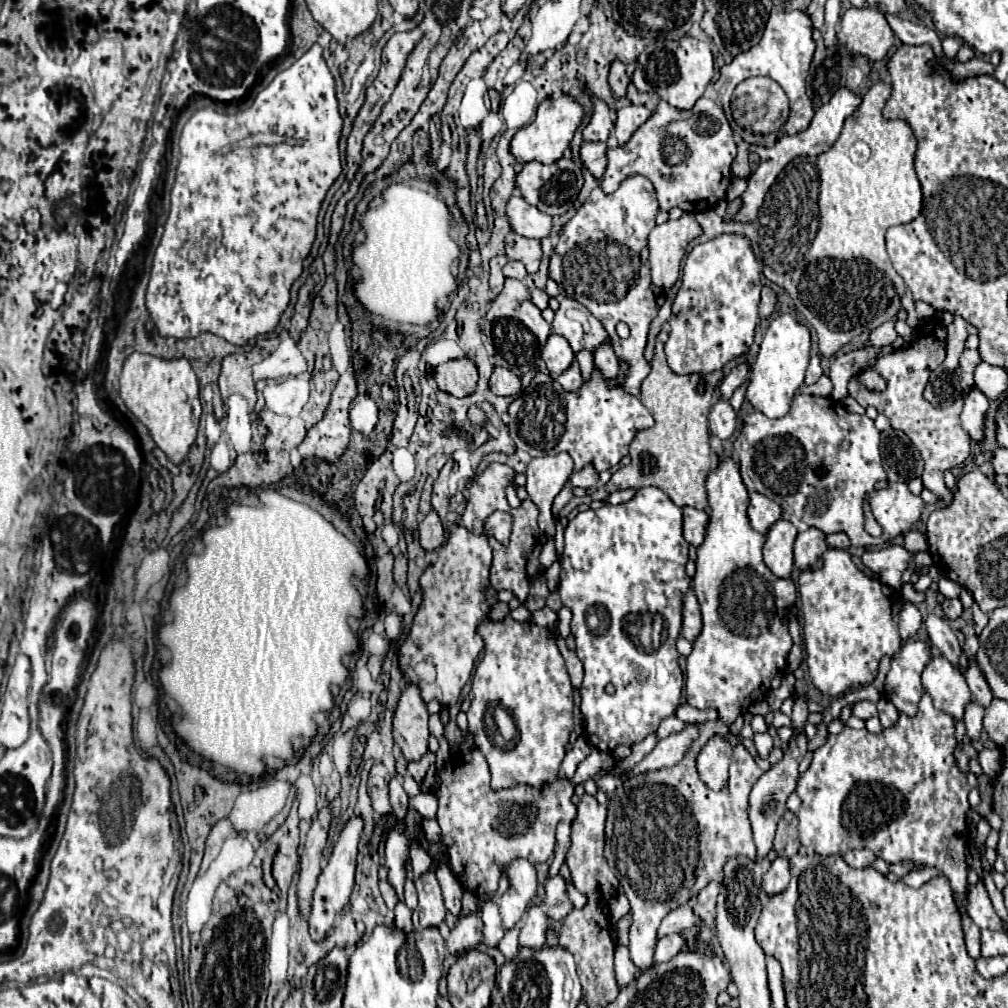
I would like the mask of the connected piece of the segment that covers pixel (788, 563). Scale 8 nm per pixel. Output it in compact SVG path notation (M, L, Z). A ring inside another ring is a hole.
M778 520L774 528L766 534L766 544L764 544L764 564L778 576L778 578L790 578L792 576L792 548L796 540L796 528L786 522Z

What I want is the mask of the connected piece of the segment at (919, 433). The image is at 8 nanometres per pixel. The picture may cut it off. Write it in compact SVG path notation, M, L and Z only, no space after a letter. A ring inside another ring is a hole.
M926 320L916 332L914 340L908 342L908 346L892 350L890 354L880 354L876 362L872 364L872 370L880 374L886 380L886 390L874 392L868 390L864 384L860 384L858 376L854 376L848 384L850 396L860 404L860 406L874 406L880 414L890 418L892 428L902 430L914 446L920 450L922 460L924 460L924 488L928 488L932 494L936 494L944 504L952 502L952 494L944 484L944 472L952 468L960 468L966 458L970 456L970 438L960 426L960 412L964 406L966 394L974 386L974 370L982 362L982 356L978 350L964 350L960 356L958 364L958 374L960 374L960 388L962 394L952 402L948 408L934 408L928 400L924 400L924 388L928 384L928 376L934 368L938 368L944 358L946 358L946 326L940 320Z

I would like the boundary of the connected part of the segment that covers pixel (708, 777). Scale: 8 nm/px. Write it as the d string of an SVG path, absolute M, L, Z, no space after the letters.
M728 734L728 740L710 740L702 752L698 754L698 772L702 782L712 788L720 790L726 786L728 776L728 764L730 764L730 752L734 744L738 744L742 738L734 738Z

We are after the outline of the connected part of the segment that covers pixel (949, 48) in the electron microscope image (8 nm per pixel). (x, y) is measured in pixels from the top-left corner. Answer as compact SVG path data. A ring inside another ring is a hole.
M952 36L942 38L942 50L948 58L956 58L956 52L960 50L960 46L962 46L962 42L958 38L952 38Z

